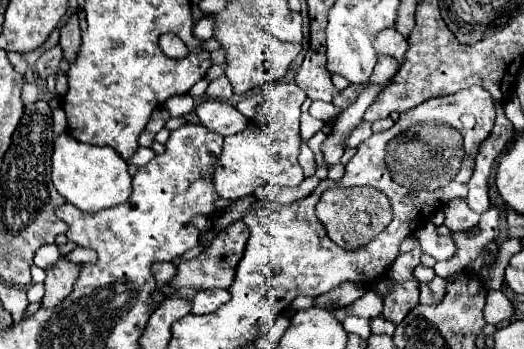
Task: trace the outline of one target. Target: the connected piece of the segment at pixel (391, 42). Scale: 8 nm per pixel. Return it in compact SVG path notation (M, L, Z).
M389 28L377 36L375 50L377 50L377 54L395 56L399 62L403 62L403 54L407 50L407 40L395 28Z

